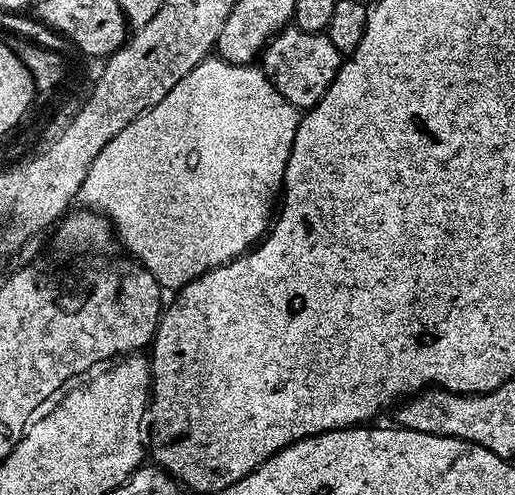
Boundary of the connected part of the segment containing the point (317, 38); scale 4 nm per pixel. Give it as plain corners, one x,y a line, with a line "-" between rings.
286,27
275,34
265,46
260,58
259,68
265,77
298,111
308,111
323,99
327,87
341,70
343,60
328,35
321,31
310,31
300,27

